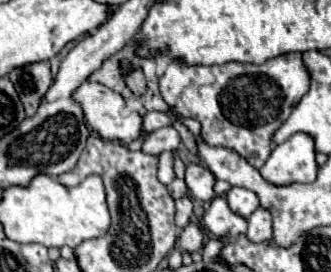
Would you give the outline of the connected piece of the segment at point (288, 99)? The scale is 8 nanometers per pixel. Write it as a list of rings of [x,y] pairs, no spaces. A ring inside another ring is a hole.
[[[295,52],[295,54],[281,54],[281,56],[275,56],[263,64],[249,64],[249,62],[227,62],[227,64],[221,64],[221,66],[185,66],[185,62],[177,62],[175,58],[169,62],[165,74],[159,78],[159,90],[165,98],[165,102],[171,106],[171,110],[179,116],[187,116],[187,118],[193,118],[193,120],[199,120],[201,122],[201,138],[207,142],[207,144],[213,144],[213,146],[227,146],[235,152],[239,152],[251,166],[255,168],[261,168],[265,164],[265,160],[269,158],[271,150],[273,150],[273,134],[283,126],[283,122],[289,118],[289,114],[293,112],[293,106],[297,106],[297,102],[309,92],[309,72],[305,70],[305,62],[303,62],[303,56],[301,52]]]

